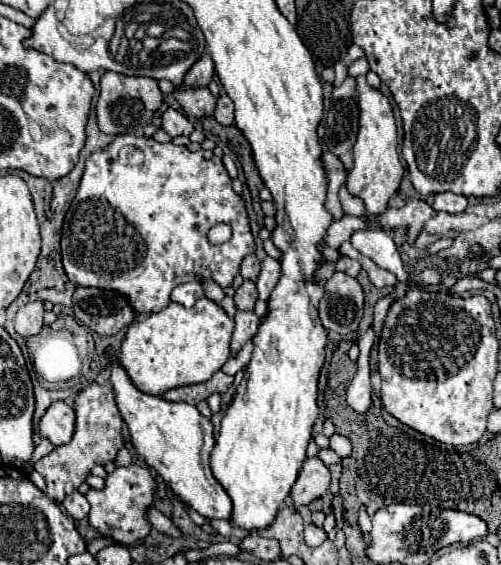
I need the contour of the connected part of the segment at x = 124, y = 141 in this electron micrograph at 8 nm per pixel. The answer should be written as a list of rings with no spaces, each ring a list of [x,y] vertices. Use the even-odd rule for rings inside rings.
[[[123,134],[117,136],[107,150],[101,152],[93,152],[87,162],[85,162],[85,172],[77,190],[75,200],[71,202],[69,212],[65,214],[65,222],[63,222],[63,236],[61,236],[61,258],[63,258],[63,270],[67,274],[67,278],[77,284],[77,286],[93,286],[93,288],[103,288],[103,290],[115,290],[121,296],[127,296],[127,302],[131,304],[131,308],[137,314],[153,314],[163,310],[171,300],[169,294],[175,286],[183,284],[183,282],[191,282],[191,280],[199,280],[199,282],[207,282],[213,280],[215,284],[219,284],[221,288],[227,288],[233,284],[233,278],[239,274],[239,264],[245,256],[255,252],[255,238],[251,234],[251,226],[249,226],[249,216],[247,216],[247,208],[245,208],[245,200],[241,194],[237,194],[231,188],[231,178],[221,162],[221,158],[217,158],[211,150],[197,150],[191,152],[185,146],[175,146],[173,142],[167,144],[159,144],[153,138],[137,138],[131,134]],[[219,222],[225,222],[233,228],[233,238],[221,246],[213,246],[207,240],[207,230]]]

